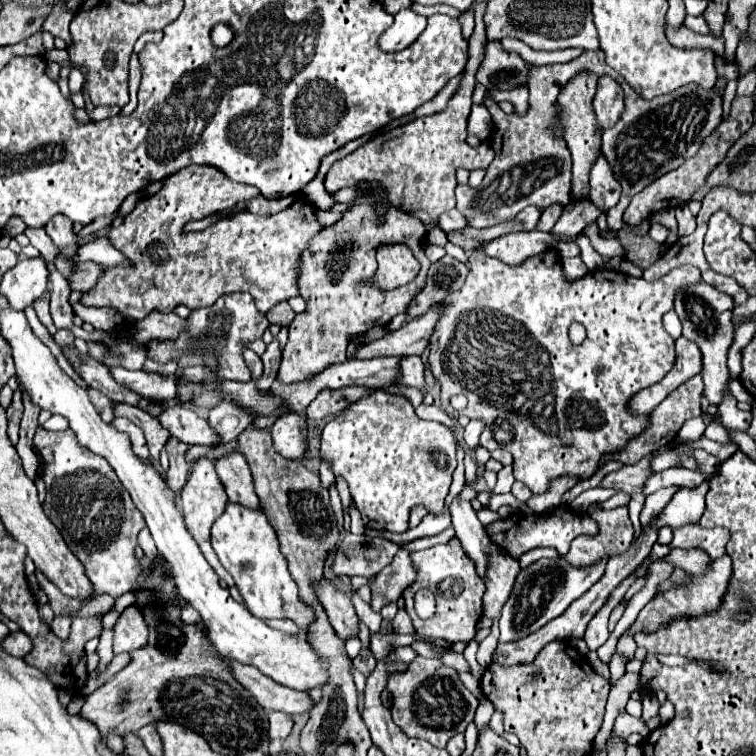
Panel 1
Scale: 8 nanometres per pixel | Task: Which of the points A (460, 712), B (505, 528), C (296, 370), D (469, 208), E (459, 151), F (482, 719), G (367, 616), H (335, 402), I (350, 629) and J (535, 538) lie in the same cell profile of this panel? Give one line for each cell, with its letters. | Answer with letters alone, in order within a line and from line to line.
A
B J
C
D
E
F
G
H
I

